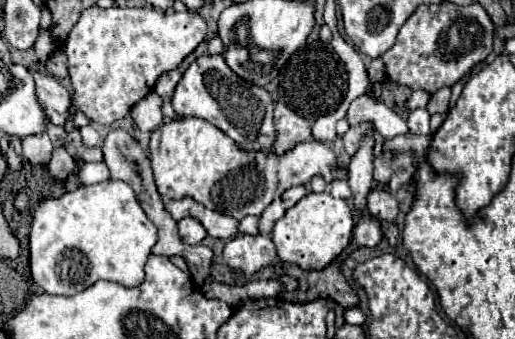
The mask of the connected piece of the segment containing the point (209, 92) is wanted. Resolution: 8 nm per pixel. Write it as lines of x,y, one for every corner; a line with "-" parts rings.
202,55
190,63
174,89
172,107
184,117
204,117
248,151
270,151
270,143
274,143
274,101
270,93
258,85
242,83
242,79
226,67
222,55

